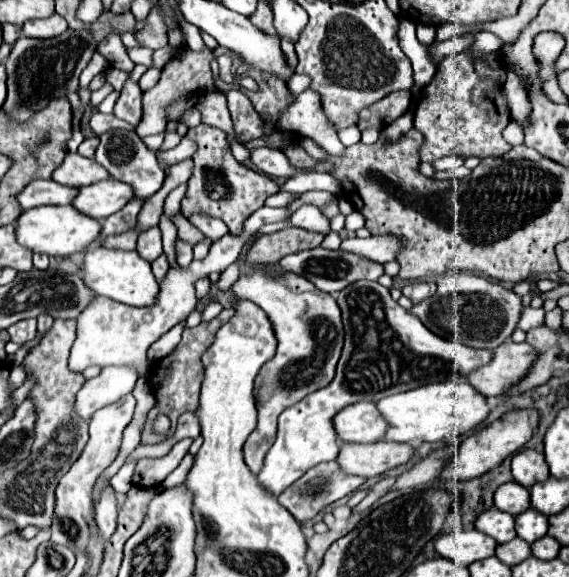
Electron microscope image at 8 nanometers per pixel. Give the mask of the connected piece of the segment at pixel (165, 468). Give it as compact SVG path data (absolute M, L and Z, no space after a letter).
M184 438L178 441L178 444L174 444L172 450L162 458L143 458L138 460L136 474L134 474L134 484L144 486L144 488L160 486L166 480L166 476L182 462L182 458L186 456L186 452L189 451L192 442L191 438Z

